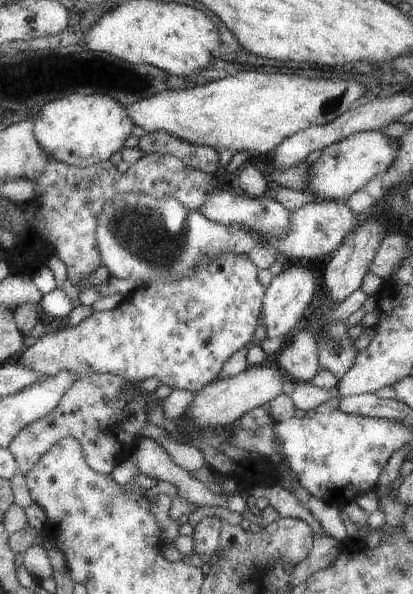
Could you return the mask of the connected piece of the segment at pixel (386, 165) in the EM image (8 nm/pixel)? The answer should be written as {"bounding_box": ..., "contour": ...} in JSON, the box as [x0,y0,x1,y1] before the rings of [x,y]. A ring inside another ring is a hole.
{"bounding_box":[308,130,396,202],"contour":[[[369,130],[354,133],[341,141],[322,149],[319,159],[308,167],[308,189],[317,199],[325,202],[348,199],[353,193],[362,190],[378,173],[387,172],[396,159],[394,141],[382,131]]]}

